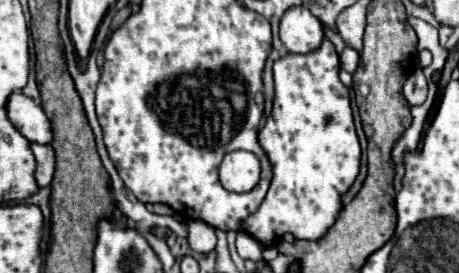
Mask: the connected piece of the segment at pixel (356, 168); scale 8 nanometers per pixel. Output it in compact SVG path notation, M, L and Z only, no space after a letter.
M324 40L322 46L310 54L286 54L274 62L275 94L272 111L258 133L258 142L272 164L270 190L252 216L242 220L242 230L248 232L262 246L270 246L290 232L298 240L320 240L334 226L342 210L342 194L350 190L360 172L360 142L354 128L350 92L338 78L340 60L332 42Z

